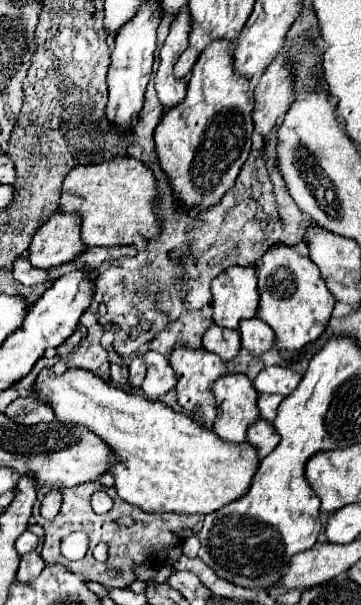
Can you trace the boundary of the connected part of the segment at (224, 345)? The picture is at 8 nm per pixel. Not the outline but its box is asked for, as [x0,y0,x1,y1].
[203,325,241,361]

